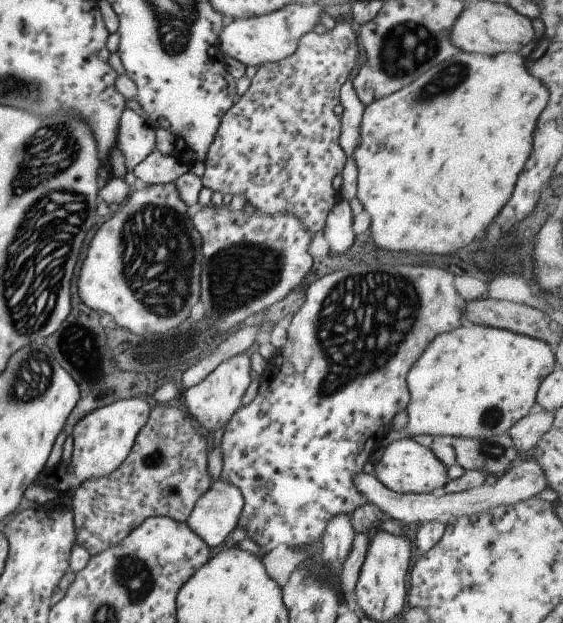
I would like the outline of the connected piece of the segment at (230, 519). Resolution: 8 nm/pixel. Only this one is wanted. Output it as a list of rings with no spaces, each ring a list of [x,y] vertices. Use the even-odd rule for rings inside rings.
[[[219,478],[197,501],[186,522],[212,551],[217,551],[237,527],[241,509],[241,491]]]

